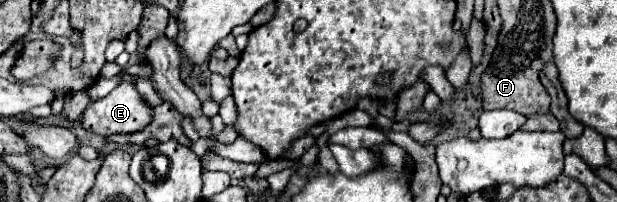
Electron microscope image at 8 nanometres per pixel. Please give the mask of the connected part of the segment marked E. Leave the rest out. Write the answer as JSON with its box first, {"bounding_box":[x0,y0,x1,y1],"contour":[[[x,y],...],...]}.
{"bounding_box":[82,80,152,136],"contour":[[[122,80],[108,96],[92,102],[82,114],[82,126],[100,136],[134,134],[150,120],[152,108],[140,100],[130,80]]]}

